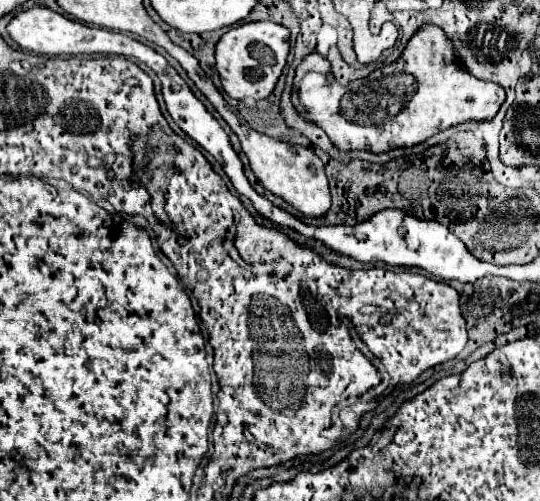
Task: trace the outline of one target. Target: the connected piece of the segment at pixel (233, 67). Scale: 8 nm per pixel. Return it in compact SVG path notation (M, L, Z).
M248 22L228 30L216 44L216 70L224 92L234 100L268 98L290 54L290 30L276 22Z

